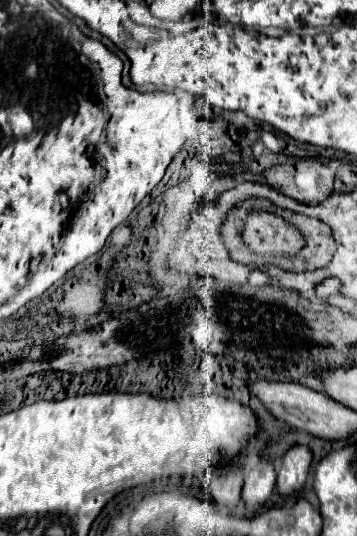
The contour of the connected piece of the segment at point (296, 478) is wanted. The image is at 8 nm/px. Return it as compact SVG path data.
M292 446L284 454L282 466L278 470L278 482L276 482L278 492L292 494L300 490L310 472L310 462L312 462L312 454L306 446Z

